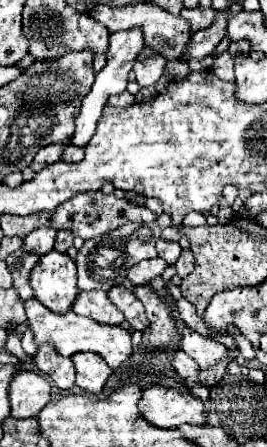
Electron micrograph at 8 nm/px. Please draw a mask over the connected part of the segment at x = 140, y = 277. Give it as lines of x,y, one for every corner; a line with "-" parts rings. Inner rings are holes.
155,257
155,259
149,259
149,261
141,261
137,265
133,265
127,273
127,279
133,283
133,285
147,285
155,275
161,275
163,269
165,269
165,261

